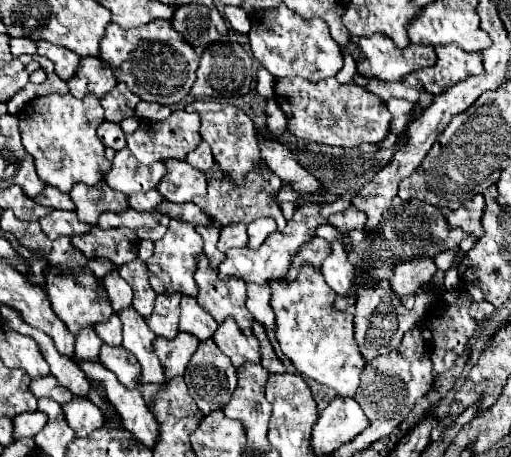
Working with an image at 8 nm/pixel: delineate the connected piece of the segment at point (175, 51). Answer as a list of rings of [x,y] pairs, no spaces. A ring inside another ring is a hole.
[[[157,19],[137,29],[119,29],[119,25],[107,25],[105,37],[101,39],[101,61],[113,71],[117,81],[123,81],[143,101],[155,101],[159,105],[173,105],[187,97],[195,71],[199,67],[199,55],[187,45],[181,35],[171,27],[171,21]],[[181,55],[181,61],[175,61]]]

